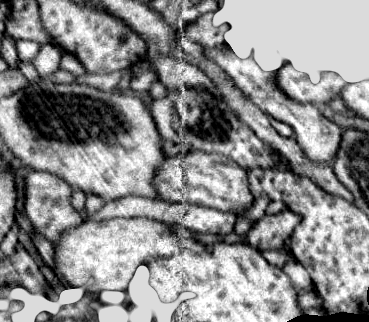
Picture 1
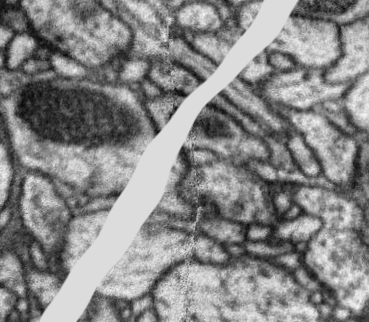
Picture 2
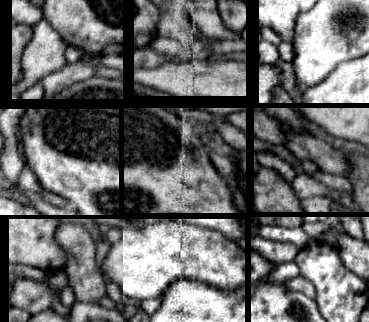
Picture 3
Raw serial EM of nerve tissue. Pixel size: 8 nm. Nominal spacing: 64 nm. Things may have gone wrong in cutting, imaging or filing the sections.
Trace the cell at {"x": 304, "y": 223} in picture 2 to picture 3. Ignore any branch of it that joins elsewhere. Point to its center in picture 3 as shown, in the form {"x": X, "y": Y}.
{"x": 315, "y": 206}

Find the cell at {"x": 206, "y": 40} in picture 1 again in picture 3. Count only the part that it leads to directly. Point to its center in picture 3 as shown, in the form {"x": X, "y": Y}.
{"x": 237, "y": 14}

